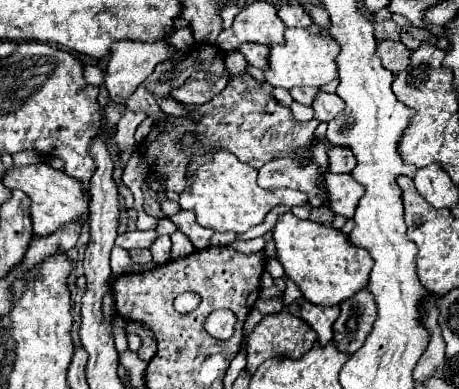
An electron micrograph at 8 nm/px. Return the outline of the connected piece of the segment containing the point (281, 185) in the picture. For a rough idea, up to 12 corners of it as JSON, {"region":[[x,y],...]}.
{"region":[[318,143],[318,165],[298,157],[272,159],[258,171],[264,189],[298,189],[312,207],[324,203],[316,181],[328,169]]}

